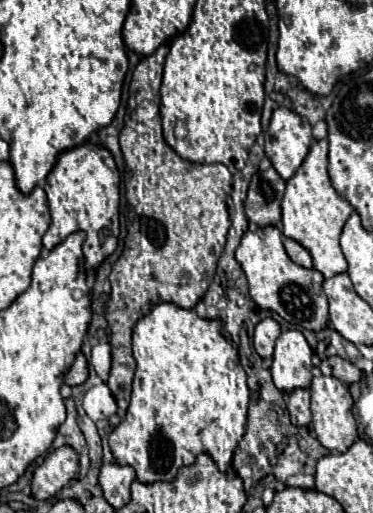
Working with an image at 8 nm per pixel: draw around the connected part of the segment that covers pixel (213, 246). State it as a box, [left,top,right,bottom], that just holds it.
[106,45,232,419]

